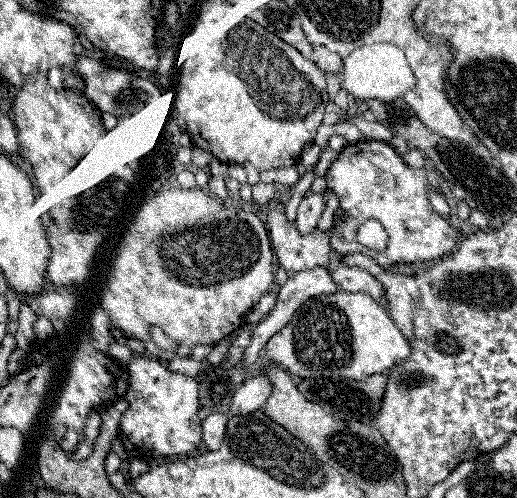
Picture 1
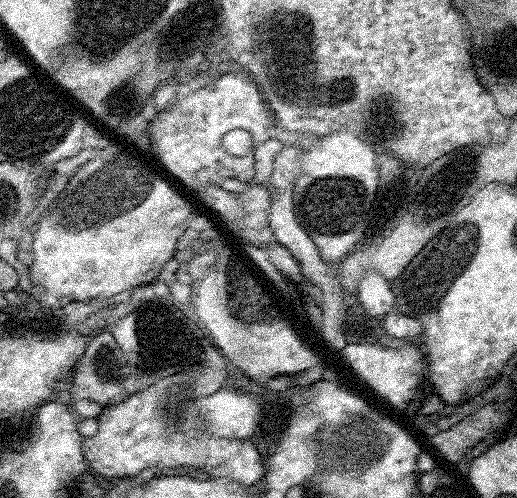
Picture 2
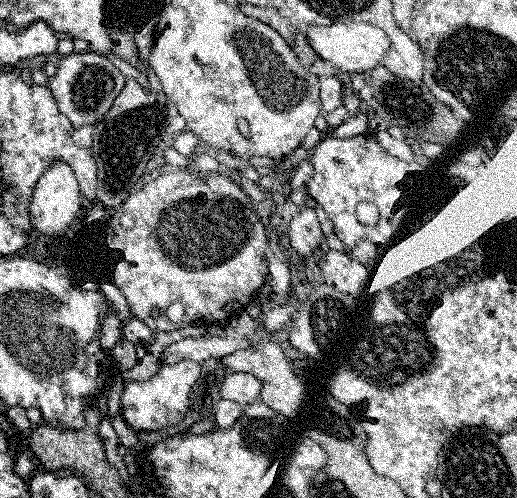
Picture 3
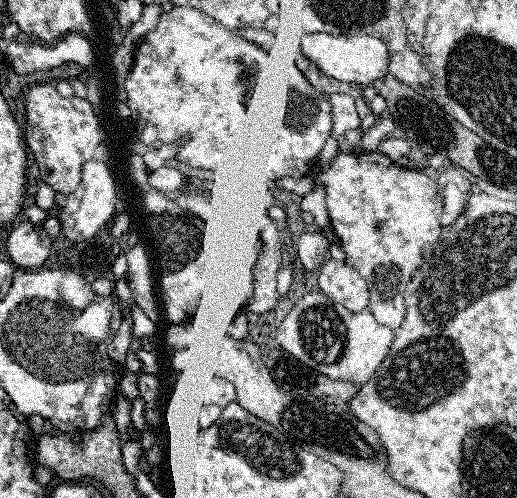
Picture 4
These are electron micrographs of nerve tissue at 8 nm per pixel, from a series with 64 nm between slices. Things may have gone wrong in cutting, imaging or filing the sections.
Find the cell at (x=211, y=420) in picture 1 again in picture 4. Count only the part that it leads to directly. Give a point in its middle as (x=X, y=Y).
(x=205, y=415)

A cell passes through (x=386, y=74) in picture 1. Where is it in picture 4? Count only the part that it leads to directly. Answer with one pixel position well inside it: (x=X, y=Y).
(x=363, y=60)

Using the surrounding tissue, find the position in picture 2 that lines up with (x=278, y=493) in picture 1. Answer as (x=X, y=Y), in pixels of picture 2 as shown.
(x=478, y=268)

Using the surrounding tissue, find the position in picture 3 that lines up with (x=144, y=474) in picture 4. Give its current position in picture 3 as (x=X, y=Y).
(x=124, y=471)

